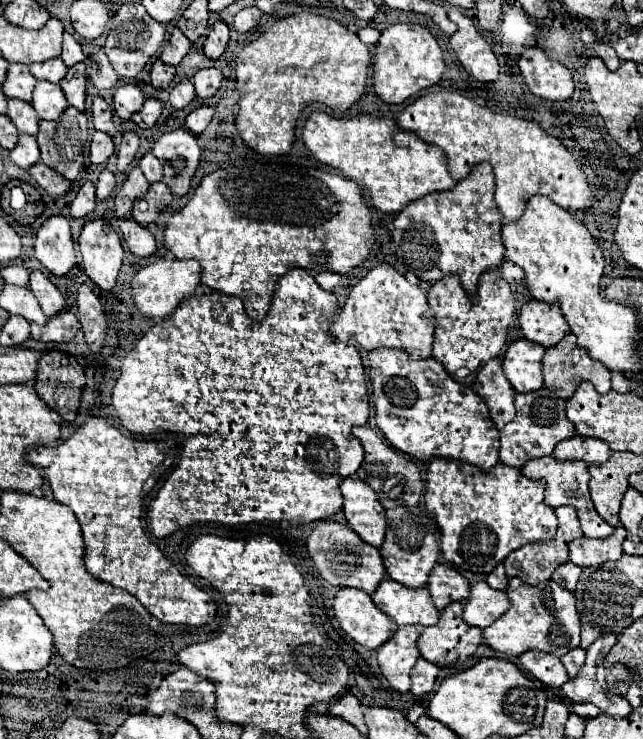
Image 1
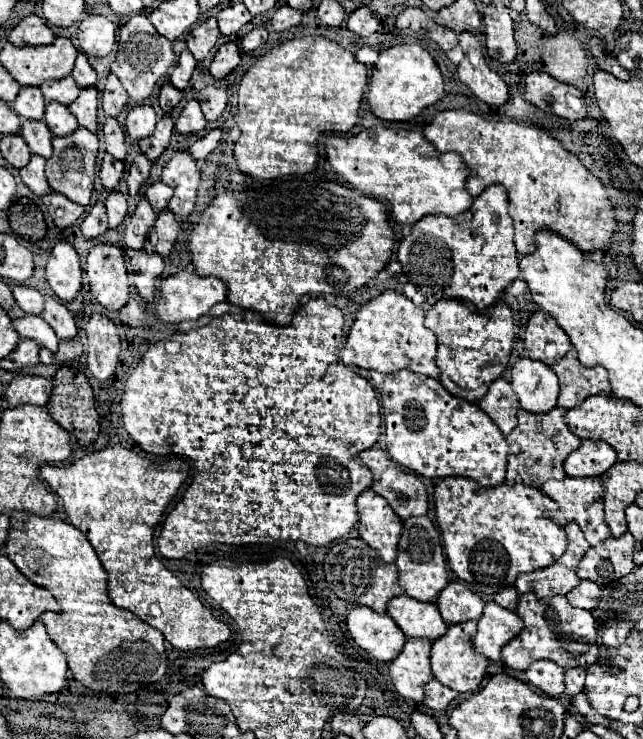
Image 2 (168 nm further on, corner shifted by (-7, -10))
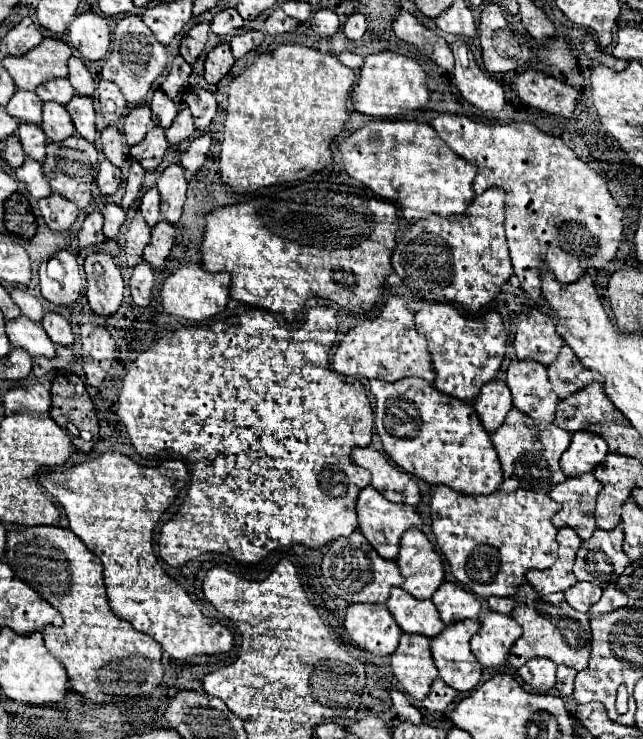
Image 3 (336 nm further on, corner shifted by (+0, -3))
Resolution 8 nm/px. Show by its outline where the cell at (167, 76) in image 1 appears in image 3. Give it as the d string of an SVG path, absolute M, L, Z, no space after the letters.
M157 89L151 99L151 113L153 113L153 123L167 129L167 127L171 127L175 115L177 115L177 107L171 99L165 97L165 93L161 89Z

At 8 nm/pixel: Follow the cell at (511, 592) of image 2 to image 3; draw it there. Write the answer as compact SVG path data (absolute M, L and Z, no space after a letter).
M489 597L487 605L495 613L511 613L515 607L515 601L513 597Z

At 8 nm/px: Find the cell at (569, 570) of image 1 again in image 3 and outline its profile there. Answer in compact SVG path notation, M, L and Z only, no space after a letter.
M577 583L565 591L565 601L581 613L589 613L591 605L595 605L601 599L601 593L601 587L593 583Z

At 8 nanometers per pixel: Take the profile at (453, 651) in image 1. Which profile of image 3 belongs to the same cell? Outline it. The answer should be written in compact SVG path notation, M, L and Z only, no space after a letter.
M459 621L457 625L447 625L439 637L431 639L431 653L435 659L435 665L439 669L439 677L457 691L473 691L479 685L483 667L473 657L469 649L469 639L479 631L479 621Z

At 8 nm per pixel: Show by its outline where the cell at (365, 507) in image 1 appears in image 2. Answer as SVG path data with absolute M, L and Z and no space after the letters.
M370 488L356 498L356 508L360 516L360 538L370 548L374 548L384 562L394 562L398 538L402 532L402 520L394 514L390 504Z

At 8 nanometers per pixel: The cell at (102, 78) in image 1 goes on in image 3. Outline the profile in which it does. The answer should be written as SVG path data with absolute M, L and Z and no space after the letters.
M99 81L97 83L97 101L99 101L99 111L105 117L109 125L117 123L125 113L127 113L127 101L121 97L121 91L117 85L109 81Z

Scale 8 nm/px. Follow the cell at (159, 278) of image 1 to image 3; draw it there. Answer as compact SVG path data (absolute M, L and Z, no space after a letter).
M191 263L165 279L165 285L161 289L161 303L167 313L201 323L201 321L207 321L207 319L225 311L225 307L231 299L229 285L231 285L229 273L225 273L225 271L223 273L209 273L201 265Z

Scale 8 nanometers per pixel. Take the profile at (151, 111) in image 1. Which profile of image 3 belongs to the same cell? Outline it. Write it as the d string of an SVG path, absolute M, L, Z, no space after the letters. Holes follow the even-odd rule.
M153 127L153 129L147 133L145 141L143 141L141 145L131 147L129 153L131 153L131 157L133 157L135 161L139 161L139 163L143 165L143 169L147 169L147 171L155 171L155 169L161 165L167 147L169 147L169 145L167 145L167 139L165 139L165 129L157 129L157 127ZM143 151L149 151L149 153L151 153L151 159L141 157Z

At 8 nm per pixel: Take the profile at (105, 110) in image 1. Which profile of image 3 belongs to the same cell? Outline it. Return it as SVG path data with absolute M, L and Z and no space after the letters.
M115 127L103 129L103 133L101 133L101 149L103 149L105 157L115 167L121 167L121 163L125 159L125 147L123 147L123 137Z

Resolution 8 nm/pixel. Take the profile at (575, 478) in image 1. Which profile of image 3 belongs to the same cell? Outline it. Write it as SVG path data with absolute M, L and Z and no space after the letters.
M593 473L567 479L557 485L549 495L553 501L561 503L563 509L551 519L557 529L571 527L581 539L589 539L595 531L595 499L603 485L595 479Z

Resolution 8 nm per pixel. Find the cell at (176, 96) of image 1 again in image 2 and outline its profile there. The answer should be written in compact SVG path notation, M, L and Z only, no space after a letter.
M188 100L176 120L176 130L182 134L192 134L192 132L200 132L204 128L206 128L206 118L200 112L198 100Z

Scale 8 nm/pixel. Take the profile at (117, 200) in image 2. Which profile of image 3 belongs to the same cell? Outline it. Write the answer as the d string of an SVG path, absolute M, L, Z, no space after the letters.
M107 203L101 213L103 213L103 217L105 217L105 225L103 225L105 237L107 237L107 239L117 239L121 227L123 227L123 223L125 223L125 211L123 211L119 205Z

